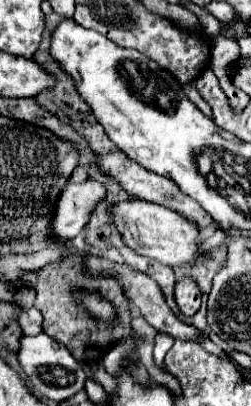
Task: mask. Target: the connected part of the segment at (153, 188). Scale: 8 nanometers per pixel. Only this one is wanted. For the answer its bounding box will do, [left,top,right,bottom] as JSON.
[99,153,217,227]

